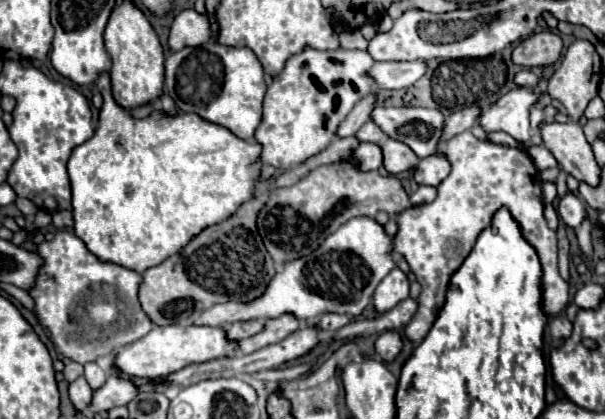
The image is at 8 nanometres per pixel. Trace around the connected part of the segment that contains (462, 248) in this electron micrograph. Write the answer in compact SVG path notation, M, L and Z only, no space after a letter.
M465 130L441 144L441 152L451 162L449 176L437 186L439 194L433 202L411 206L395 216L397 234L393 238L393 254L401 254L411 272L421 284L417 298L417 312L405 326L405 336L417 346L445 304L445 292L449 278L459 270L463 260L473 250L473 244L481 230L491 226L491 220L499 208L509 208L513 220L519 224L523 238L537 250L541 260L541 308L547 316L561 314L569 302L569 286L557 270L557 236L543 218L541 176L531 156L525 150L483 142Z

